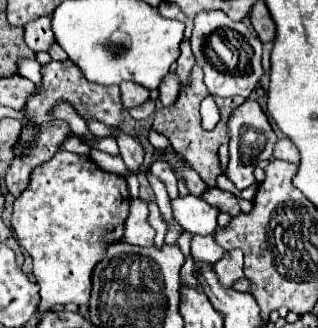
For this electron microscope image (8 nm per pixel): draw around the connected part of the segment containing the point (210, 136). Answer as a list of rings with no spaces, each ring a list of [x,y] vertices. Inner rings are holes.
[[[195,65],[191,69],[191,75],[189,75],[189,85],[185,85],[181,91],[179,91],[179,97],[177,101],[171,105],[171,107],[163,107],[155,113],[155,121],[153,121],[153,129],[161,135],[165,135],[169,141],[171,141],[171,147],[175,149],[175,153],[179,157],[183,157],[197,173],[199,177],[207,183],[207,187],[215,187],[217,185],[217,177],[221,175],[221,169],[219,169],[219,157],[217,157],[217,151],[223,143],[229,141],[229,129],[227,129],[227,121],[231,117],[231,113],[245,101],[243,97],[229,97],[229,99],[223,99],[223,97],[215,97],[217,105],[219,105],[219,111],[221,111],[221,121],[217,123],[217,127],[213,131],[205,131],[201,127],[201,117],[199,117],[199,105],[201,101],[211,95],[209,89],[205,87],[203,83],[203,71],[199,69],[199,65]]]

